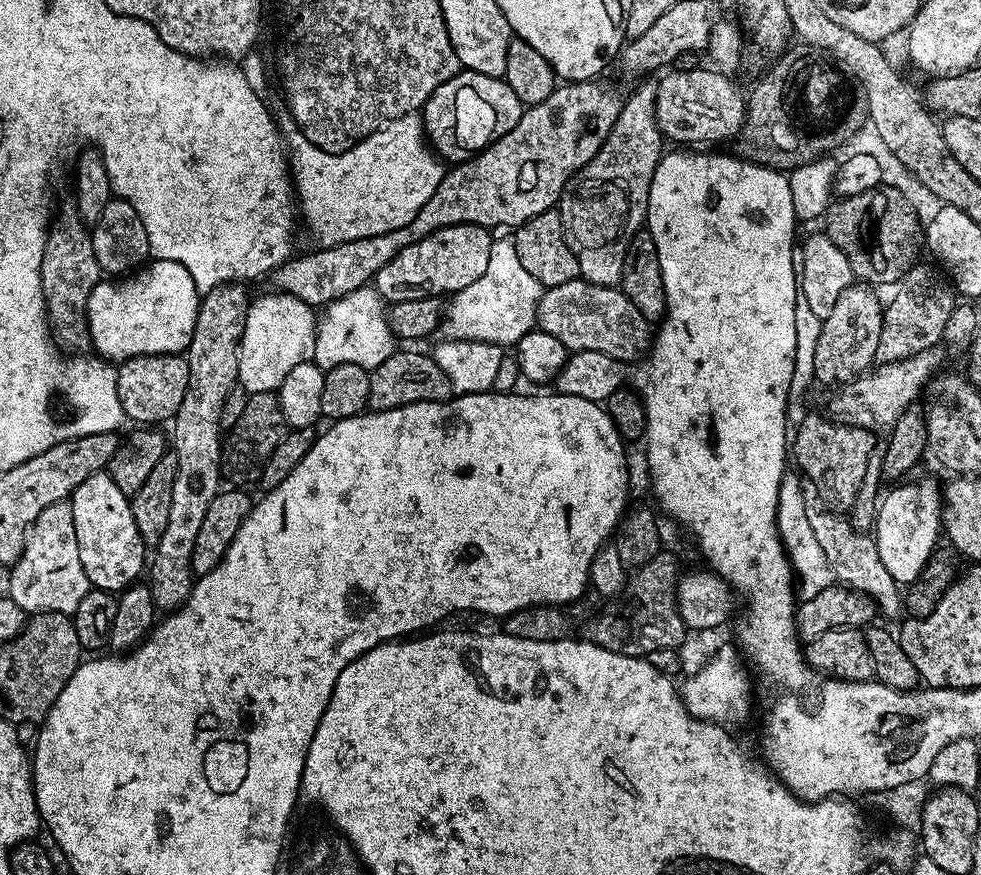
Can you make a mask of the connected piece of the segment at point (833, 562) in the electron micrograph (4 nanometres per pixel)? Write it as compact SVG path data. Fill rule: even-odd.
M811 482L805 483L804 494L807 517L810 518L811 529L822 546L826 559L833 568L835 579L846 588L853 588L863 596L869 596L873 605L884 616L896 616L902 612L902 588L894 578L890 578L882 557L878 554L875 539L867 532L859 532L851 524L847 515L825 505L820 492Z

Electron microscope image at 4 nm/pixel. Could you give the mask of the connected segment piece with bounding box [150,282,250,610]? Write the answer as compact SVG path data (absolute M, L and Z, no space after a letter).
M243 283L223 284L212 292L203 295L198 310L198 318L194 326L192 341L186 349L188 361L188 385L186 398L182 398L182 406L178 406L174 419L171 421L170 448L176 454L178 474L174 478L174 498L170 502L170 519L166 521L166 534L154 546L150 556L150 587L157 609L175 610L186 603L192 592L194 573L192 555L194 542L198 542L198 530L202 530L202 522L206 519L206 510L210 510L210 502L222 491L222 402L226 402L226 394L238 384L238 354L242 330L246 326L246 314L250 303L250 295Z

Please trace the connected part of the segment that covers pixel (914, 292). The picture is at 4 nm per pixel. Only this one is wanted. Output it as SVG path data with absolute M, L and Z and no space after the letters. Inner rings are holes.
M923 262L913 264L904 279L899 281L899 288L900 293L892 301L887 301L884 310L884 329L878 356L886 364L909 360L922 350L937 347L943 341L946 318L950 318L950 310L954 307L953 289L939 267L931 268Z

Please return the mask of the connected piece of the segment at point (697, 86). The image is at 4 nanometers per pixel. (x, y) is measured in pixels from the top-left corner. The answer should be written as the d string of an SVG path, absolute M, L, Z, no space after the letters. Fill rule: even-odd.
M701 66L698 69L678 73L668 70L656 84L656 124L660 128L660 135L665 141L676 146L712 146L708 144L724 144L735 141L740 134L740 127L744 125L744 110L746 96L740 88L731 80L731 75L711 67Z

